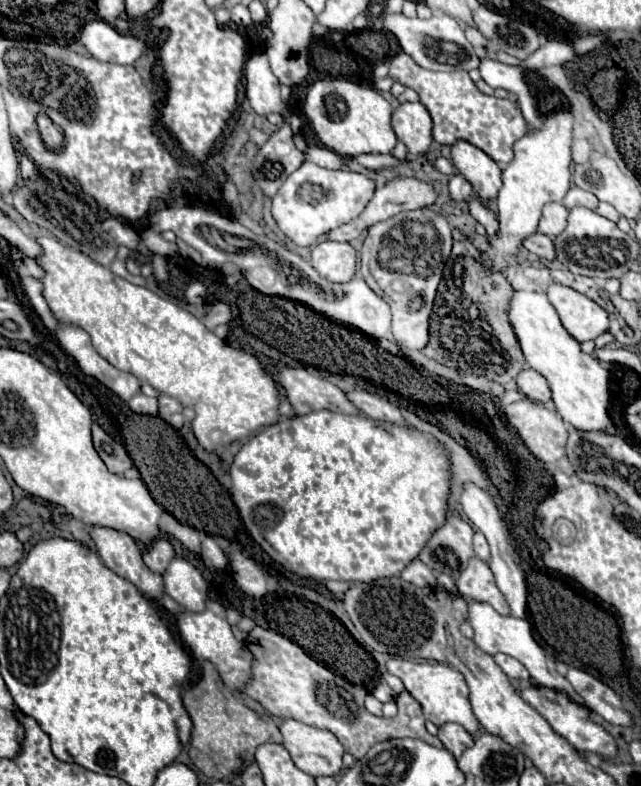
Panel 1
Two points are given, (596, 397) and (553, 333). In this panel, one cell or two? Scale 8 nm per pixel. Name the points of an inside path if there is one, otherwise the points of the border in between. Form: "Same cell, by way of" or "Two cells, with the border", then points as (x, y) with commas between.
Same cell, by way of (561, 363)

